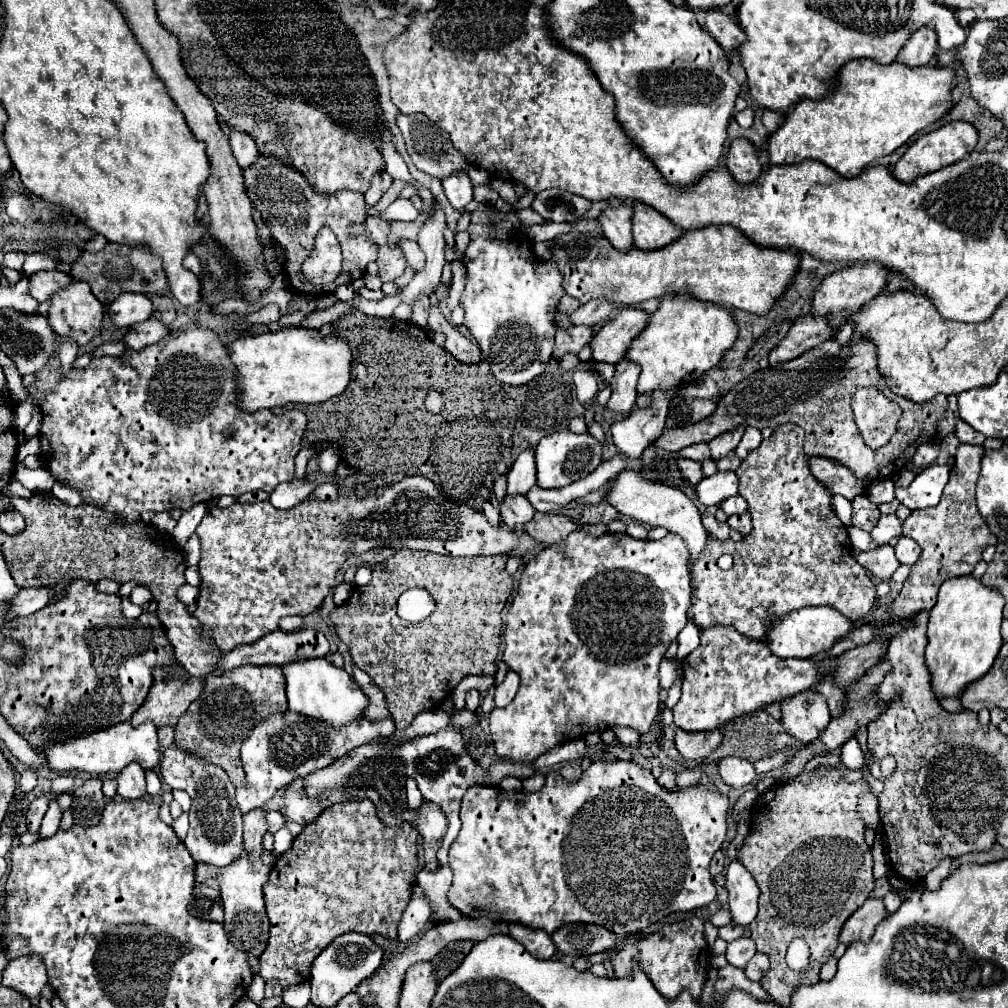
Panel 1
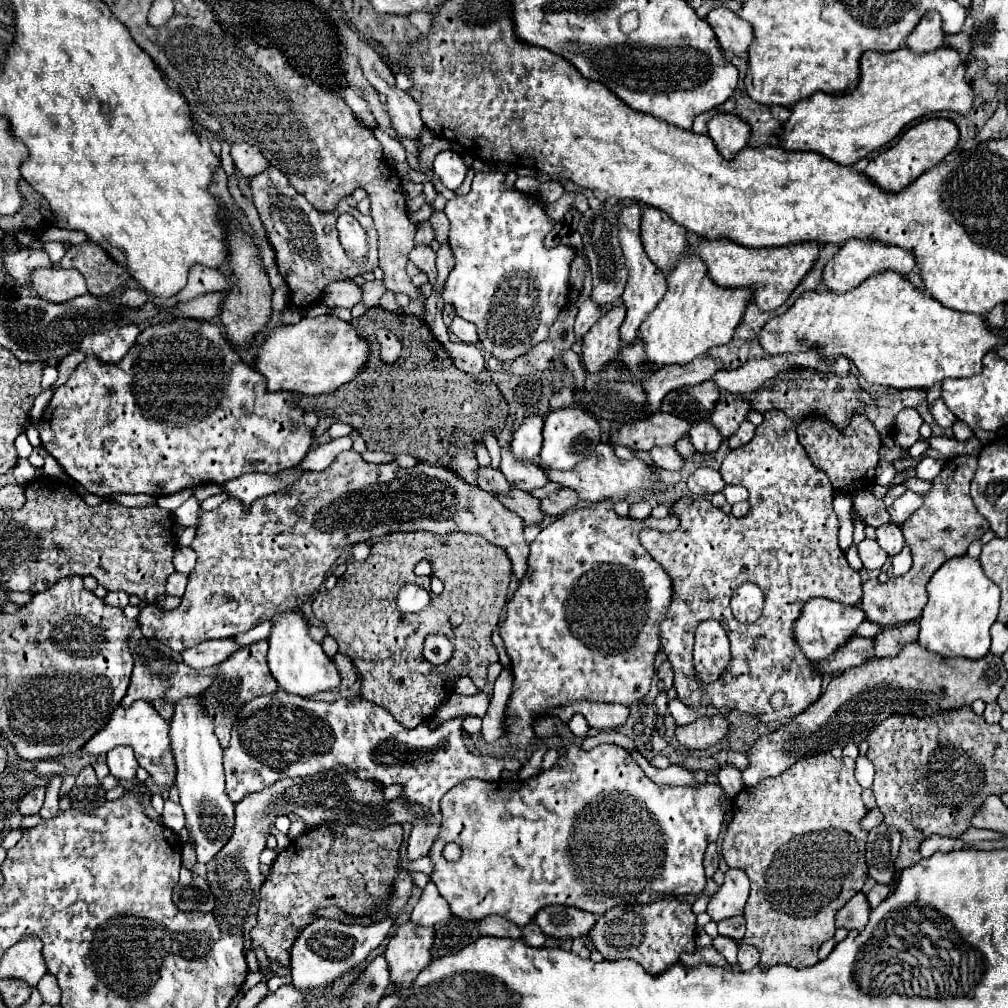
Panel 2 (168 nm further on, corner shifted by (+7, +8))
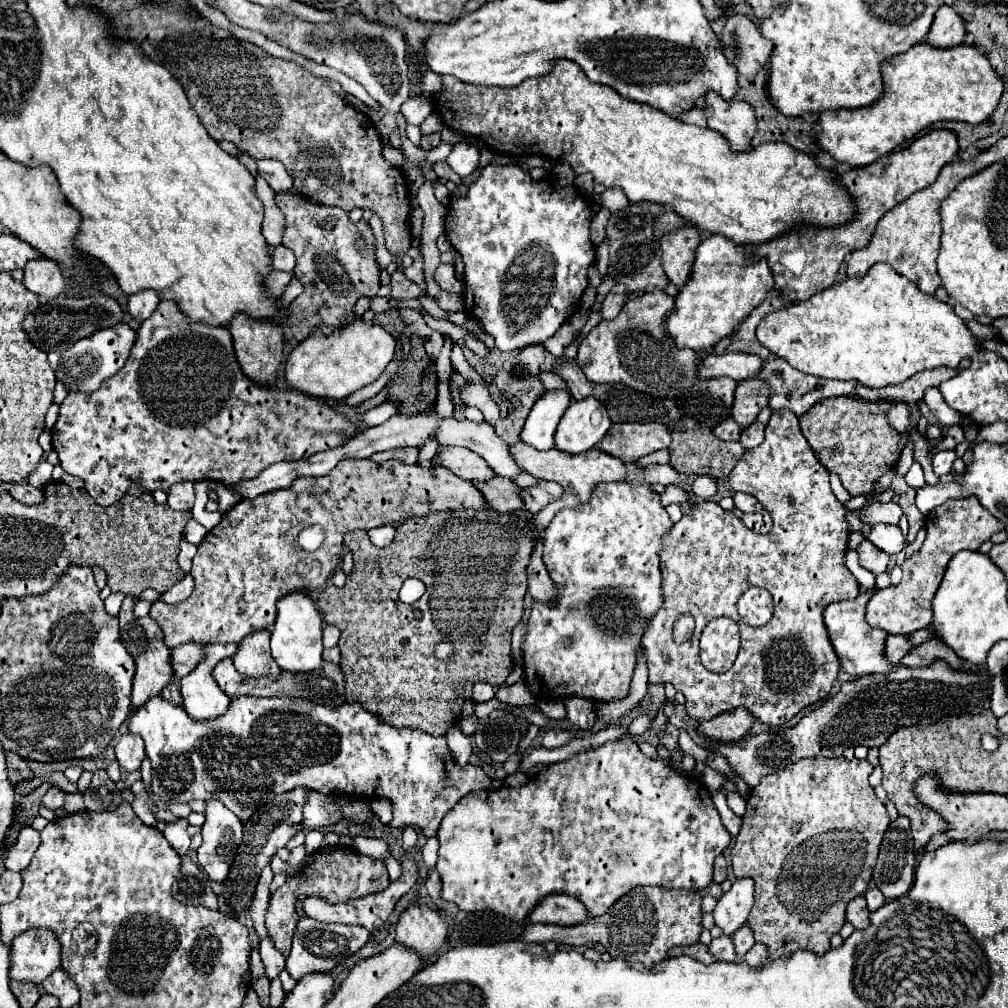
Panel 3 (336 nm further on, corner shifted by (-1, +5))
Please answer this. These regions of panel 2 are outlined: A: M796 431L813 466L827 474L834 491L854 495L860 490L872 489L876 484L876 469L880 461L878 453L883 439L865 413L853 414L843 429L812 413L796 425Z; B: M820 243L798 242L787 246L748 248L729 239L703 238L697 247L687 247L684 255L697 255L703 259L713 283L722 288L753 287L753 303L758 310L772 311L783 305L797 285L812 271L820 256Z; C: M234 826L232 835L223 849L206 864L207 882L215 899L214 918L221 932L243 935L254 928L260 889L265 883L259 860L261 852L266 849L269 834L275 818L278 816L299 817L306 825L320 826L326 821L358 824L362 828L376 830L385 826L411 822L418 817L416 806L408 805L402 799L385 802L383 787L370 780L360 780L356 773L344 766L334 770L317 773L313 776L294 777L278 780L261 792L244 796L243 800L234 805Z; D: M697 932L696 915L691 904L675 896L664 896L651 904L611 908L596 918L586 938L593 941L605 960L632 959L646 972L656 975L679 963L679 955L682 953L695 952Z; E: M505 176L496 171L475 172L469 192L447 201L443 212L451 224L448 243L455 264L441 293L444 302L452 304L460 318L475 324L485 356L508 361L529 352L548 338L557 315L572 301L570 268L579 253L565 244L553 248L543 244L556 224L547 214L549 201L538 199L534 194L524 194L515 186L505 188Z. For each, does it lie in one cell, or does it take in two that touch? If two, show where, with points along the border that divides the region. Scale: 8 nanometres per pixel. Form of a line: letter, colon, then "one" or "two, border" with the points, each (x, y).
A: one
B: one
C: one
D: one
E: one

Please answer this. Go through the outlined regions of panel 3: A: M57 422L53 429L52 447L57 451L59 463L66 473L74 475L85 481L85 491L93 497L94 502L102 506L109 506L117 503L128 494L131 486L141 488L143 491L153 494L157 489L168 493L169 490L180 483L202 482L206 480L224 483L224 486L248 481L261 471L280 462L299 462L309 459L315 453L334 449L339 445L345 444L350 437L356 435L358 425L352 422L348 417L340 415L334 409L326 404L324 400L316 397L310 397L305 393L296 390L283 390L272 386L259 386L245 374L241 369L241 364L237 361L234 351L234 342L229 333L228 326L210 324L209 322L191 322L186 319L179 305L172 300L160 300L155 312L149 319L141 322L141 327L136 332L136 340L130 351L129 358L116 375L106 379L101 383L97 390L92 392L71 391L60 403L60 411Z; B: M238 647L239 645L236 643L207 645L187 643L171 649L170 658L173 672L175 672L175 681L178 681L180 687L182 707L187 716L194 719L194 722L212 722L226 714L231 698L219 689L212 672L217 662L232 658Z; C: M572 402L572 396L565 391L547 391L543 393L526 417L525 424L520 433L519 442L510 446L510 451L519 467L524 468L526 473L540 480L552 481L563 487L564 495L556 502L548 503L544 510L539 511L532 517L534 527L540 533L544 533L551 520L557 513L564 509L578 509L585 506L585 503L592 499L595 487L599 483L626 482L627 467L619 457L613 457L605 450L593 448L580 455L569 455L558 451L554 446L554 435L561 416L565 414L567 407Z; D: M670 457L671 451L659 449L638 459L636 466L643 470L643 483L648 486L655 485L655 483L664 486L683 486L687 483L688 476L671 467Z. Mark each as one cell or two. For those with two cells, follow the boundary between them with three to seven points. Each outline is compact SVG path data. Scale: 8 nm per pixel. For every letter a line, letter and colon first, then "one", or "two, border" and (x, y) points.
A: one
B: two, border (203, 645), (204, 659), (179, 681)
C: two, border (519, 440), (539, 450), (547, 450), (554, 446)
D: two, border (669, 464), (650, 463), (641, 468)

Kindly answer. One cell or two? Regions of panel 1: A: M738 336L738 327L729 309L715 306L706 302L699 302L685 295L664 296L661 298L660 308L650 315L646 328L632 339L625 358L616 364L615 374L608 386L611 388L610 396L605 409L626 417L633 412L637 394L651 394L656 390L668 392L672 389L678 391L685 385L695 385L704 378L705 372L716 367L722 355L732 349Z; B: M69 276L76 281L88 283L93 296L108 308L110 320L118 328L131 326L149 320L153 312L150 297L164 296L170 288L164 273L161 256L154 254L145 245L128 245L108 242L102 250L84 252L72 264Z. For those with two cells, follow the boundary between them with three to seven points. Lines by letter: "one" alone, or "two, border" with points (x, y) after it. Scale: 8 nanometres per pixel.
A: two, border (625, 358), (631, 360), (640, 370), (636, 383), (637, 393)
B: two, border (149, 297), (143, 293), (123, 292), (109, 307)

